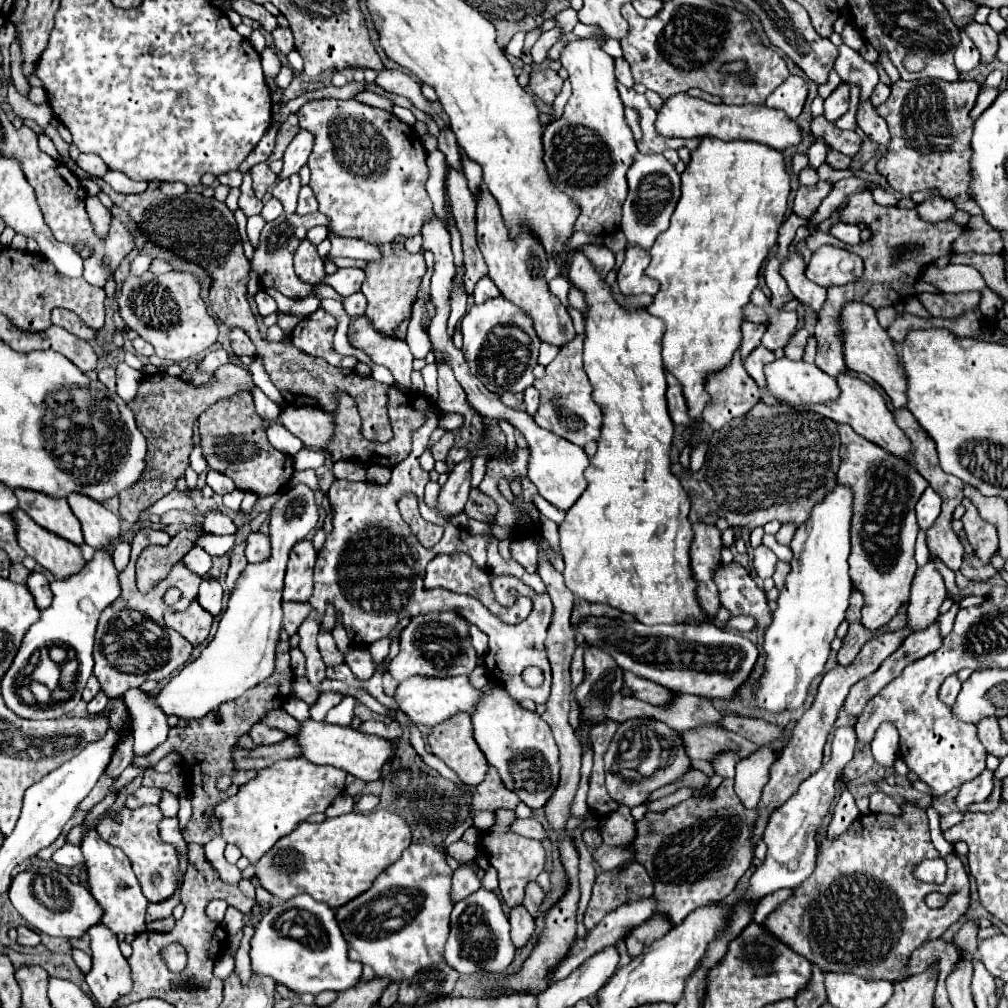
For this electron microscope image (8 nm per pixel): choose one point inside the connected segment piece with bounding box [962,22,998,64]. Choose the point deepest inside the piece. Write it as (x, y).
(985, 39)

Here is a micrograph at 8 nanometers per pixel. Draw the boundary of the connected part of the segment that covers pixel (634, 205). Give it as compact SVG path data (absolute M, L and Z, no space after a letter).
M636 154L634 164L628 170L628 198L622 206L622 232L630 246L650 250L660 232L668 228L670 216L680 200L680 174L662 154Z

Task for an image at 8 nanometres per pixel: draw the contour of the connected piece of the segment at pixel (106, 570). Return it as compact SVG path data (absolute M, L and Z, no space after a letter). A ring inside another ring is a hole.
M96 550L94 558L90 562L86 562L84 570L80 570L80 574L74 574L72 578L66 580L54 580L50 584L54 600L52 604L42 612L40 620L34 622L24 640L22 646L12 662L12 666L8 668L8 672L2 678L2 696L6 706L18 714L20 718L28 718L28 720L48 720L48 718L62 718L64 714L68 714L70 710L74 710L74 700L76 704L82 700L82 690L86 686L86 680L92 674L92 646L94 646L94 630L96 630L96 622L98 616L102 614L102 610L106 606L110 606L118 596L120 596L120 584L118 584L118 576L116 576L116 568L112 562L112 554L108 554L108 550ZM54 644L66 644L68 648L76 650L76 660L78 660L78 688L76 688L76 698L72 696L72 700L64 706L52 706L52 708L40 708L34 710L32 706L24 704L18 690L16 690L16 680L18 674L26 668L30 656L38 650L38 648L46 648L46 646L54 646Z

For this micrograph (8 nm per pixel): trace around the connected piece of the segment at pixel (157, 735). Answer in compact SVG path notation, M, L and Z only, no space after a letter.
M132 688L124 694L124 702L132 716L132 736L134 736L134 754L146 754L160 746L168 736L166 714L156 706L156 696L140 688Z

